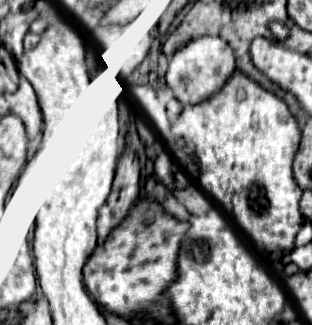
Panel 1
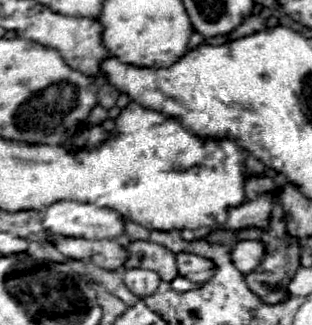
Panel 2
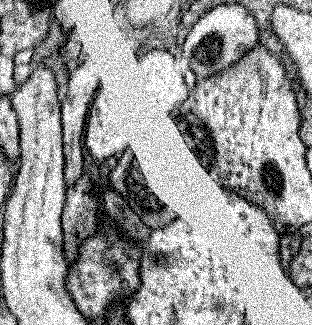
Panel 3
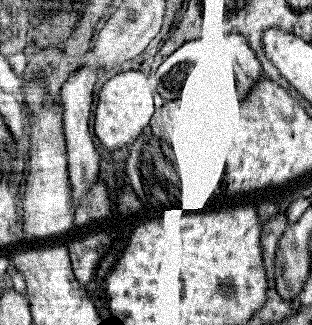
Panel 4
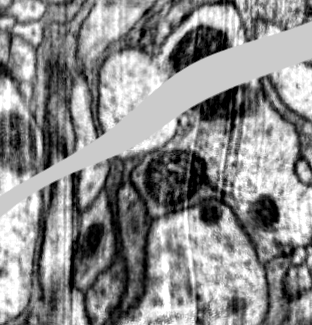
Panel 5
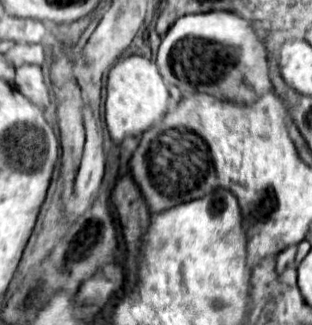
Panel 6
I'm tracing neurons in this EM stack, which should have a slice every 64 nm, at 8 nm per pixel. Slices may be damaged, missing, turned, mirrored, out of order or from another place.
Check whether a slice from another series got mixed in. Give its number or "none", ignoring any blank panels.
2

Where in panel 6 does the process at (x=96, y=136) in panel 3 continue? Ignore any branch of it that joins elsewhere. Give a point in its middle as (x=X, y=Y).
(x=136, y=92)

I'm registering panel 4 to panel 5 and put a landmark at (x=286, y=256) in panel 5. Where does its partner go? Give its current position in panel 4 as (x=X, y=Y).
(x=280, y=218)

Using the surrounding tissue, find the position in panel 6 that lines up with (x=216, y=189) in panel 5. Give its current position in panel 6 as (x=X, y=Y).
(x=223, y=176)

